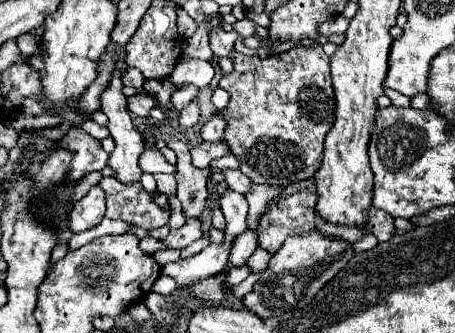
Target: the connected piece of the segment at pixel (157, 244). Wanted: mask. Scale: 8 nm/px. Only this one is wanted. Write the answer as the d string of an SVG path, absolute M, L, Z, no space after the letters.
M144 237L144 239L140 241L140 247L142 247L146 253L156 253L156 251L162 251L162 249L170 249L164 241L154 239L154 237Z

